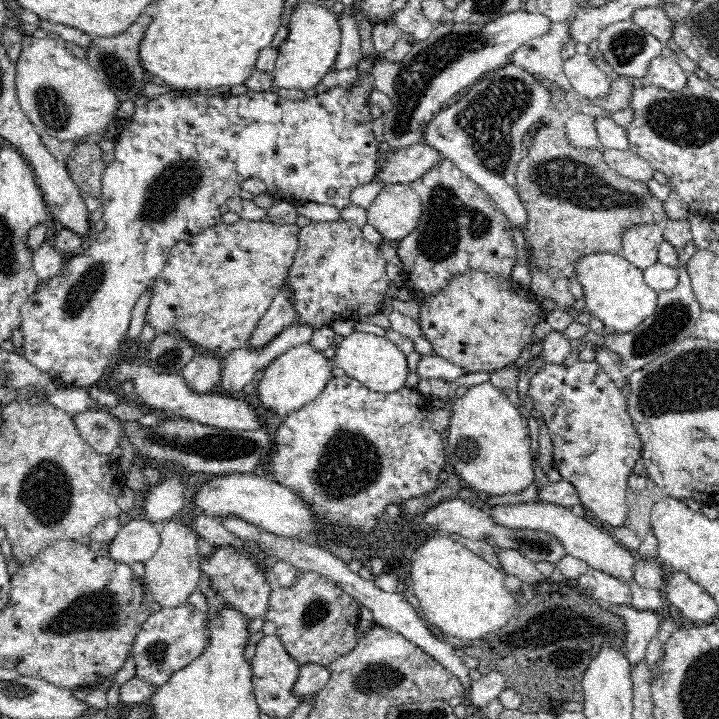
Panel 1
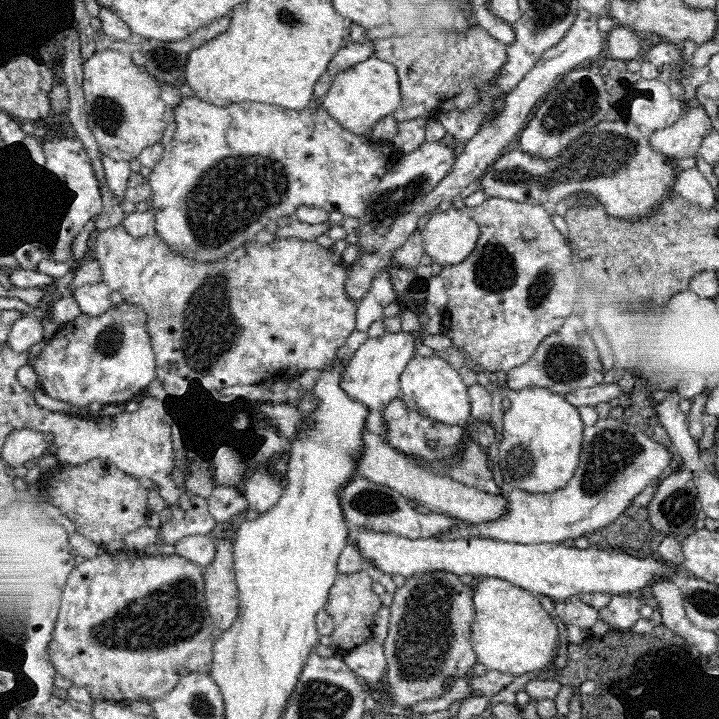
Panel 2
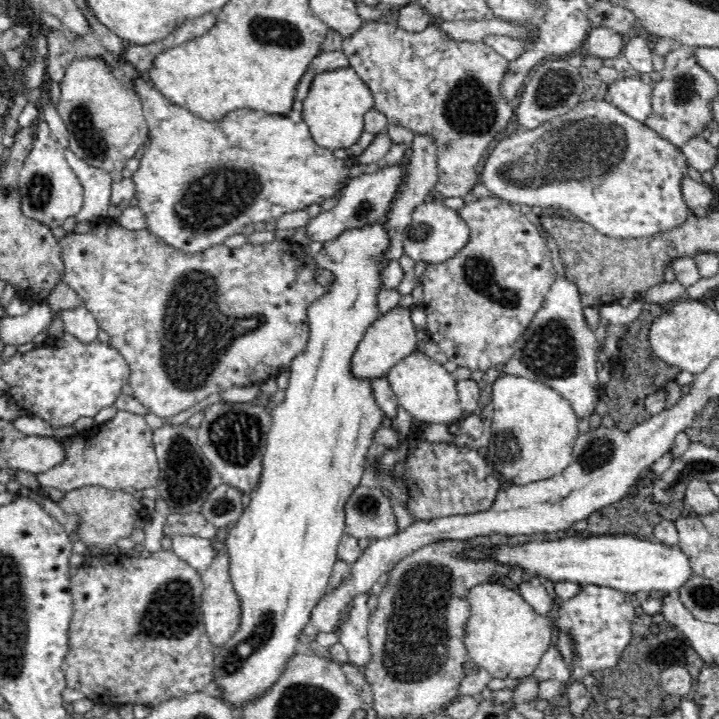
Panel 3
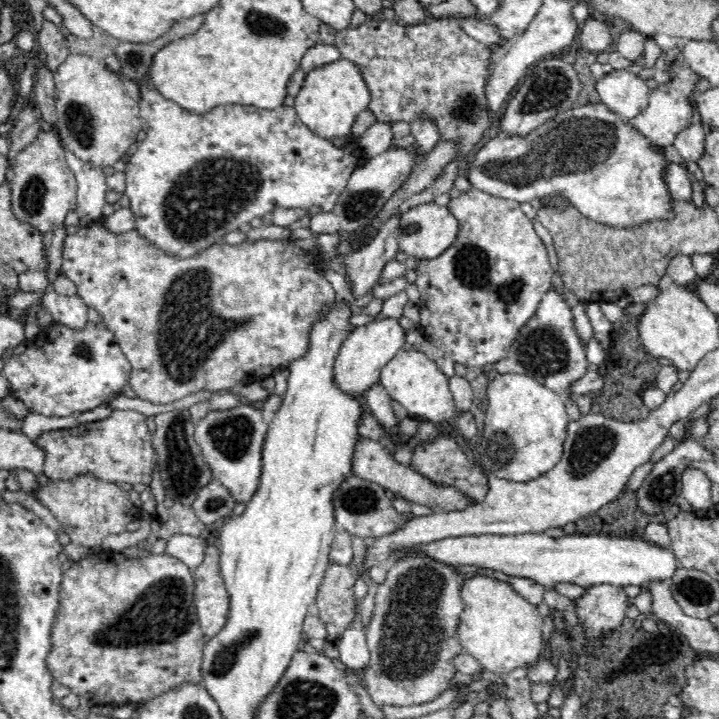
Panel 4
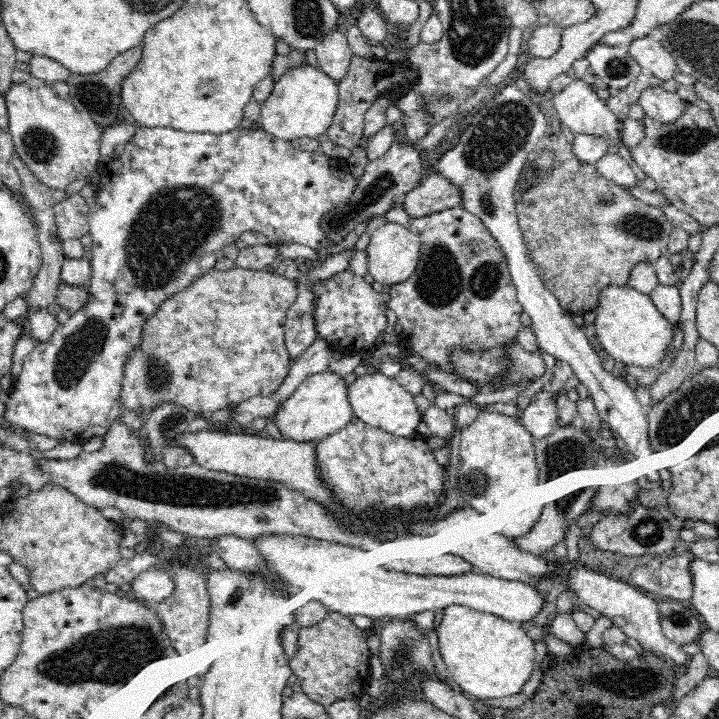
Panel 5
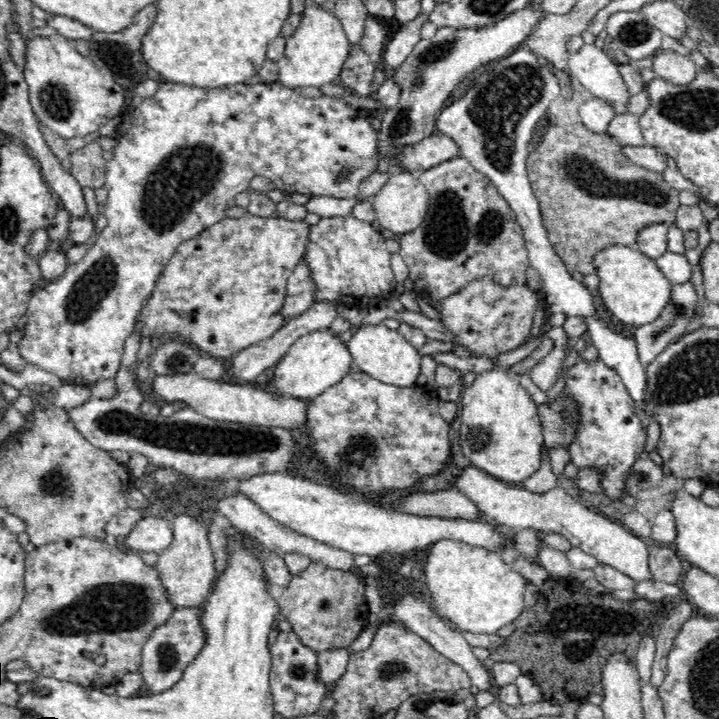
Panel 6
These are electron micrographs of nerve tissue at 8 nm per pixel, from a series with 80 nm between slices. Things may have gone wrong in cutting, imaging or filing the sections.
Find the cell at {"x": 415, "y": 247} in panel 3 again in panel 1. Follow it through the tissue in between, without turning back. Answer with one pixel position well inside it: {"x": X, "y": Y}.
{"x": 394, "y": 212}

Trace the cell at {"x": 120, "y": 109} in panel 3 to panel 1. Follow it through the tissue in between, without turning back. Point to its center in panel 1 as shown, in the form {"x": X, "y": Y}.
{"x": 61, "y": 95}

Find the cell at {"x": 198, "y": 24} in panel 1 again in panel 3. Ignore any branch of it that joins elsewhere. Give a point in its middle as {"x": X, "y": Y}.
{"x": 261, "y": 42}

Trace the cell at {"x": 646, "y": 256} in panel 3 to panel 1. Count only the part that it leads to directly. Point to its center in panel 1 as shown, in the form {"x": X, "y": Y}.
{"x": 574, "y": 203}

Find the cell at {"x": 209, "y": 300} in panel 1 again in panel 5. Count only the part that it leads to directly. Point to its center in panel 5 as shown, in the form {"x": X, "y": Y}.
{"x": 222, "y": 341}

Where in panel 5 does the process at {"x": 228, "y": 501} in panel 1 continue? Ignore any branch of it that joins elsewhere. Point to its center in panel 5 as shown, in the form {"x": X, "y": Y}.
{"x": 349, "y": 586}

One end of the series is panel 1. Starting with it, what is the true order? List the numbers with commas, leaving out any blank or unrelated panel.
1, 6, 5, 2, 4, 3

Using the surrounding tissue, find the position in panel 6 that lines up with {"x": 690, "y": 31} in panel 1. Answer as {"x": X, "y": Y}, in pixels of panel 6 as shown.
{"x": 689, "y": 17}

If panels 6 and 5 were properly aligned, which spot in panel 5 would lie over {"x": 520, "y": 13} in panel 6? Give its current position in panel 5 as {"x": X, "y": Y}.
{"x": 500, "y": 55}

